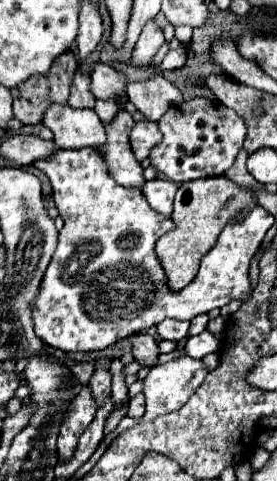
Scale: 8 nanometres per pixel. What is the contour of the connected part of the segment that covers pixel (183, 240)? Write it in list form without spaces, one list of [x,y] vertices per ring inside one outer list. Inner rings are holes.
[[[224,175],[184,183],[176,191],[176,199],[174,199],[174,211],[172,211],[174,229],[162,235],[160,241],[156,243],[156,253],[168,275],[170,287],[176,291],[184,289],[196,277],[200,259],[216,245],[222,229],[230,221],[244,219],[254,209],[254,205],[258,205],[254,189],[236,185]]]

